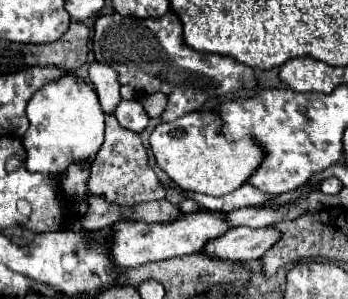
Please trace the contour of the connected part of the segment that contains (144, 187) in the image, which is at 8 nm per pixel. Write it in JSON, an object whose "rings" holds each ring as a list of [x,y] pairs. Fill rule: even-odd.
{"rings":[[[105,115],[105,141],[93,160],[88,187],[89,193],[101,195],[110,203],[127,207],[145,201],[165,199],[165,187],[147,165],[147,151],[141,143],[141,137],[133,131],[125,131],[123,127],[119,127],[113,115]]]}

